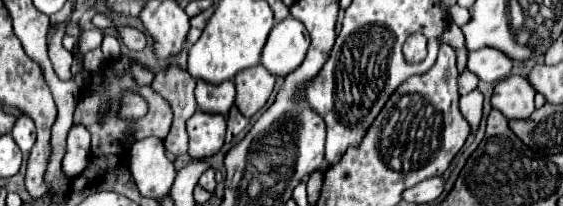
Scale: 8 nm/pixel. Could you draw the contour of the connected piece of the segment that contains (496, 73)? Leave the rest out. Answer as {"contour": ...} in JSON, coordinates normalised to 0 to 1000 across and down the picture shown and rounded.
{"contour":[[[858,228],[851,248],[833,257],[833,345],[840,345],[854,393],[890,393],[908,364],[908,325],[911,291],[883,238]]]}

